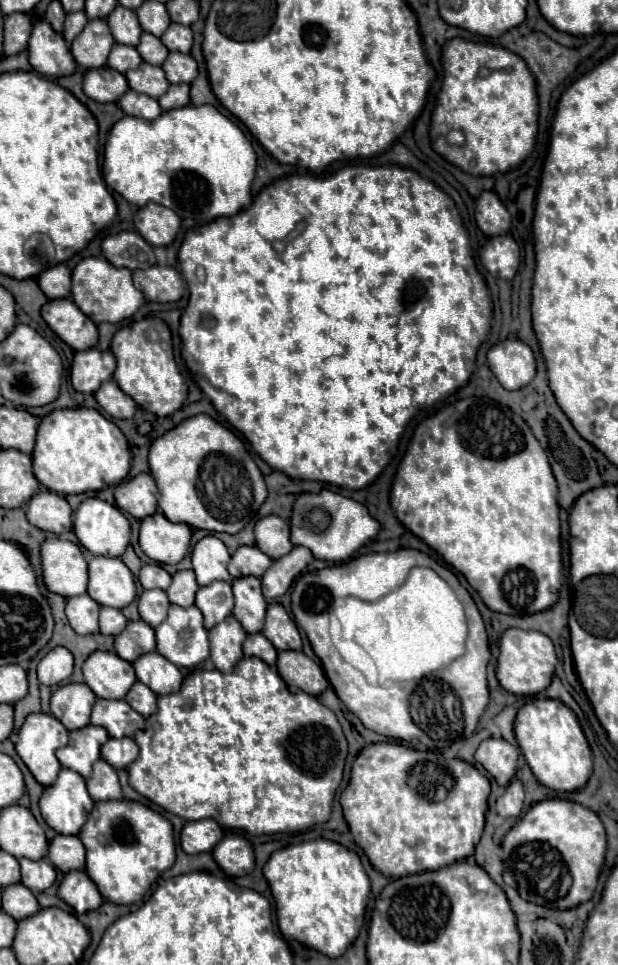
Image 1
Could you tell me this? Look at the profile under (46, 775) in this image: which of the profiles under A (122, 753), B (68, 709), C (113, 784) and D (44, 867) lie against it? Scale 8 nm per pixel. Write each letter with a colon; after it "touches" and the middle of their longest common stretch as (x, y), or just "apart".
A: apart
B: touches (58, 720)
C: apart
D: apart

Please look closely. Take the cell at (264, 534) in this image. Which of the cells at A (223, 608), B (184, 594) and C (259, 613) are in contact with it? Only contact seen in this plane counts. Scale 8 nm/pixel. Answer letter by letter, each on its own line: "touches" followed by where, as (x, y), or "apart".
A: apart
B: apart
C: apart

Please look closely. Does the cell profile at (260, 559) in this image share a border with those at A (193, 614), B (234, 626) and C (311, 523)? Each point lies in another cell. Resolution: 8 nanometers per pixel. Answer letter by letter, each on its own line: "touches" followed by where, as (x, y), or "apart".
A: apart
B: apart
C: apart

